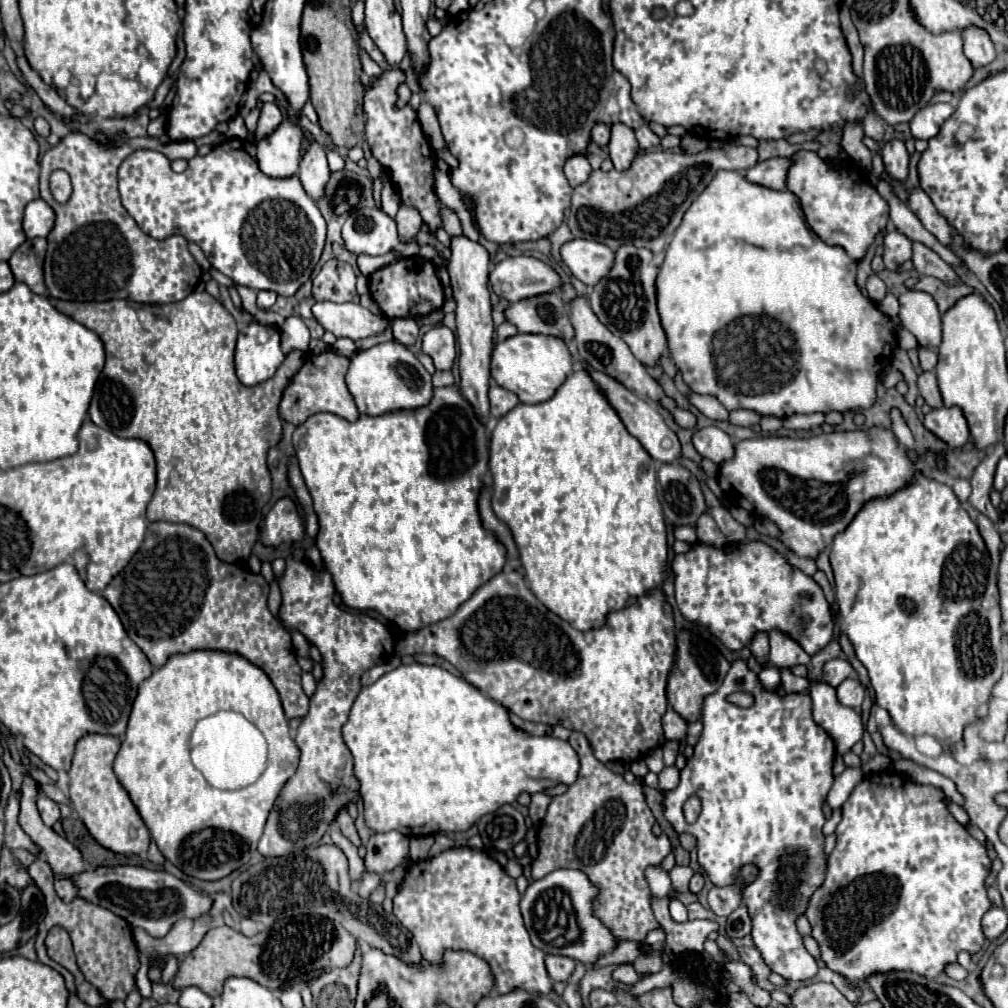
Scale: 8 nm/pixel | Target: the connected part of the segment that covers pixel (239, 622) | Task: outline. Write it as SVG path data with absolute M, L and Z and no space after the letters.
M149 522L147 536L137 554L103 590L103 596L119 614L129 638L147 654L153 666L163 666L171 654L197 648L237 652L267 672L281 696L285 716L303 718L309 710L309 698L301 688L301 668L295 660L289 632L285 632L267 608L267 594L269 584L261 574L253 574L251 570L241 570L237 564L219 560L201 530L173 522Z

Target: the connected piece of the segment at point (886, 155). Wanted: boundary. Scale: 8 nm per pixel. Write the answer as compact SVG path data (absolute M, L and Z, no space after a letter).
M899 140L885 142L881 148L881 158L885 164L885 172L899 182L905 182L909 176L909 154L905 150L905 144Z

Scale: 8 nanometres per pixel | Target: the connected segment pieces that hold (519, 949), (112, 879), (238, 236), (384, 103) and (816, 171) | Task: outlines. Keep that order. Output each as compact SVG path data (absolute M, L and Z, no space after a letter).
M463 846L463 848L449 848L431 860L413 862L405 874L405 882L401 884L397 896L393 898L395 904L393 914L415 936L425 960L439 962L447 948L467 950L489 962L495 974L499 994L509 994L513 990L549 994L553 990L553 984L545 970L543 962L545 954L537 950L529 940L529 934L523 926L519 900L521 894L515 886L515 880L507 876L505 870L491 856L487 856L481 850Z
M113 866L83 872L75 878L79 896L91 904L101 904L117 916L125 918L133 928L143 928L153 938L163 938L177 920L197 918L211 908L211 898L191 890L183 880L169 872L147 870L141 866Z
M231 138L231 140L225 140L223 144L215 146L207 156L195 156L189 160L189 166L185 172L177 174L171 170L171 162L167 156L163 156L161 152L155 152L155 150L135 150L119 168L119 192L121 192L121 202L125 206L125 210L131 214L131 218L139 224L139 228L153 236L155 240L165 240L173 234L181 234L185 236L187 240L195 242L203 254L207 256L207 260L211 262L213 268L217 268L219 272L223 272L225 276L229 276L235 284L239 286L247 286L247 288L253 288L253 290L273 290L277 292L279 296L291 296L295 294L311 276L313 268L317 266L319 258L321 258L321 252L323 252L323 246L325 246L325 232L327 232L327 226L325 226L325 218L321 216L317 204L313 204L313 200L309 200L309 196L305 194L301 182L297 176L289 178L289 180L273 180L269 176L265 176L255 158L249 154L249 152L255 152L255 144L249 142L249 140L239 140L239 138Z
M399 68L385 70L385 74L375 80L371 88L365 88L365 136L371 146L373 156L385 166L389 172L391 182L395 184L397 192L401 194L403 204L415 206L423 222L429 226L433 232L435 228L441 226L439 218L439 200L435 196L435 182L433 182L433 164L435 164L435 154L421 130L421 124L417 120L417 112L411 110L411 106L397 106L397 86L405 80L405 74Z
M815 152L793 154L793 168L789 168L787 188L793 194L797 194L797 198L801 200L801 206L803 206L803 212L807 214L807 224L811 226L811 230L815 230L819 238L825 236L829 244L843 244L845 252L851 256L853 262L859 262L867 254L867 248L873 244L877 232L881 232L889 222L889 204L877 194L873 186L865 182L861 170L857 168L853 160L831 164L821 160Z

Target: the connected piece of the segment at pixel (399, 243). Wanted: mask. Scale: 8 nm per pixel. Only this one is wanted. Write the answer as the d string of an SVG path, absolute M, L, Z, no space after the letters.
M359 208L343 226L345 246L355 254L387 254L399 252L401 256L417 256L417 238L405 242L397 232L395 218L387 216L381 208Z

